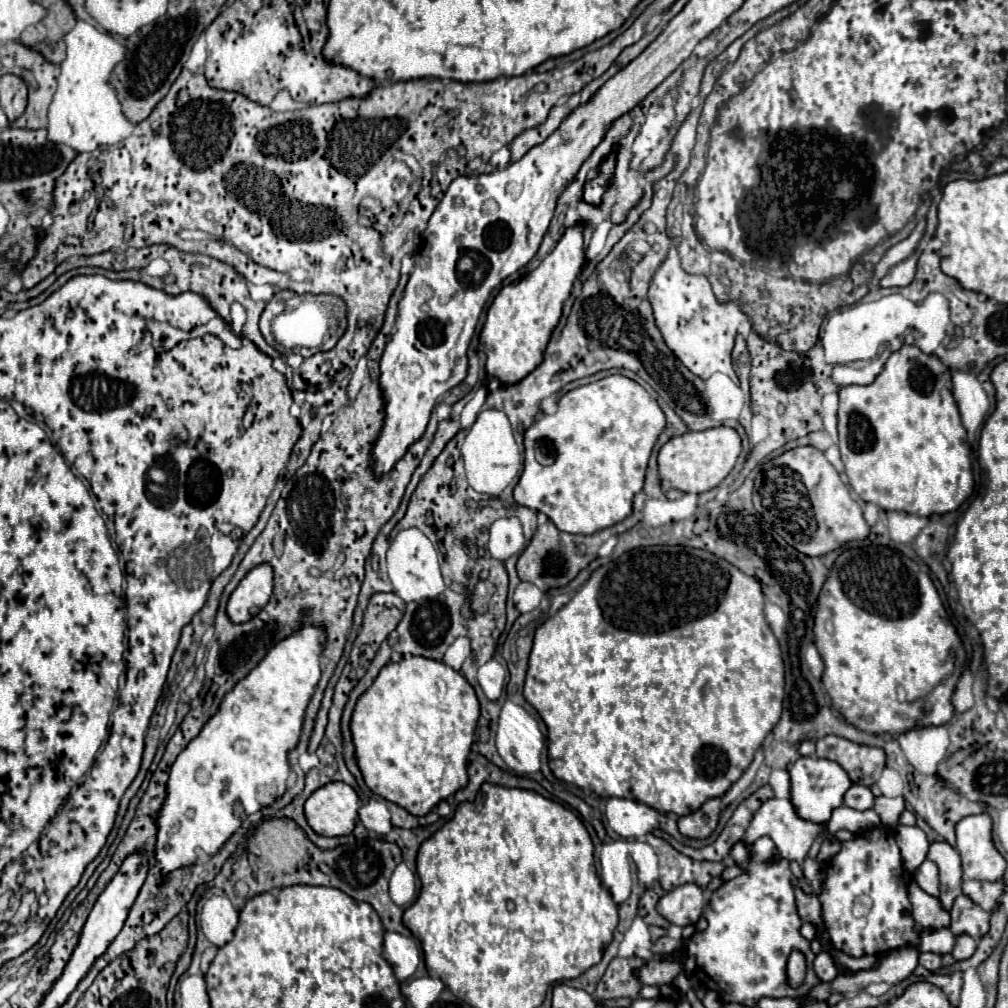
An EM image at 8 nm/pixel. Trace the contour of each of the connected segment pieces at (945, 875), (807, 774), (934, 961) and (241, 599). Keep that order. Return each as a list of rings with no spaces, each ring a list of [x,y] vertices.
[[[948,842],[930,844],[928,860],[936,862],[940,868],[940,904],[950,912],[954,900],[962,894],[962,862],[960,854]]]
[[[816,756],[798,758],[792,764],[792,768],[788,768],[788,772],[792,780],[790,800],[794,804],[794,810],[802,820],[808,820],[814,824],[828,822],[832,812],[844,804],[844,794],[852,786],[852,780],[844,772],[844,768],[840,768],[840,764],[832,764],[830,760],[820,760]]]
[[[922,952],[920,954],[920,966],[924,966],[926,970],[930,970],[930,972],[936,972],[936,970],[940,970],[940,956],[938,954],[934,954],[934,952]]]
[[[260,564],[252,568],[244,580],[236,586],[228,600],[228,616],[232,622],[248,622],[254,618],[270,600],[274,590],[274,572],[272,566]]]

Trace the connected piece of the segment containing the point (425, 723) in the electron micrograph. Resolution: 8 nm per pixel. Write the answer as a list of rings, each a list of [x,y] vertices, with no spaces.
[[[406,656],[396,664],[390,662],[388,666],[384,666],[380,670],[374,684],[360,696],[360,700],[358,700],[356,708],[354,708],[354,714],[352,714],[352,724],[350,724],[352,740],[354,740],[354,746],[356,746],[356,760],[358,760],[358,766],[362,770],[366,786],[374,794],[378,794],[378,796],[382,796],[382,798],[386,798],[386,800],[390,800],[394,804],[400,804],[404,810],[412,812],[414,816],[426,816],[432,808],[436,808],[436,804],[440,800],[446,800],[456,790],[460,790],[460,788],[464,788],[468,784],[468,754],[470,754],[470,748],[474,744],[474,732],[476,732],[478,718],[480,718],[480,702],[476,698],[474,688],[468,684],[468,680],[460,672],[452,670],[444,662],[430,660],[430,658],[424,658],[424,656]]]

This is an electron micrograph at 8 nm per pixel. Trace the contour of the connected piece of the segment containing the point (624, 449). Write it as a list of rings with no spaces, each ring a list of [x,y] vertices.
[[[622,374],[570,390],[558,400],[556,414],[540,416],[524,432],[524,472],[514,488],[514,500],[520,506],[546,514],[556,528],[568,534],[594,534],[610,528],[632,514],[634,496],[644,488],[648,458],[664,428],[666,418],[656,398]]]

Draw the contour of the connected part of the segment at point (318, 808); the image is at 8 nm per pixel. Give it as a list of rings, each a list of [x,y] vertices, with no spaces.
[[[330,782],[312,792],[306,800],[306,820],[320,836],[348,836],[356,826],[356,812],[360,798],[352,786],[344,782]]]

